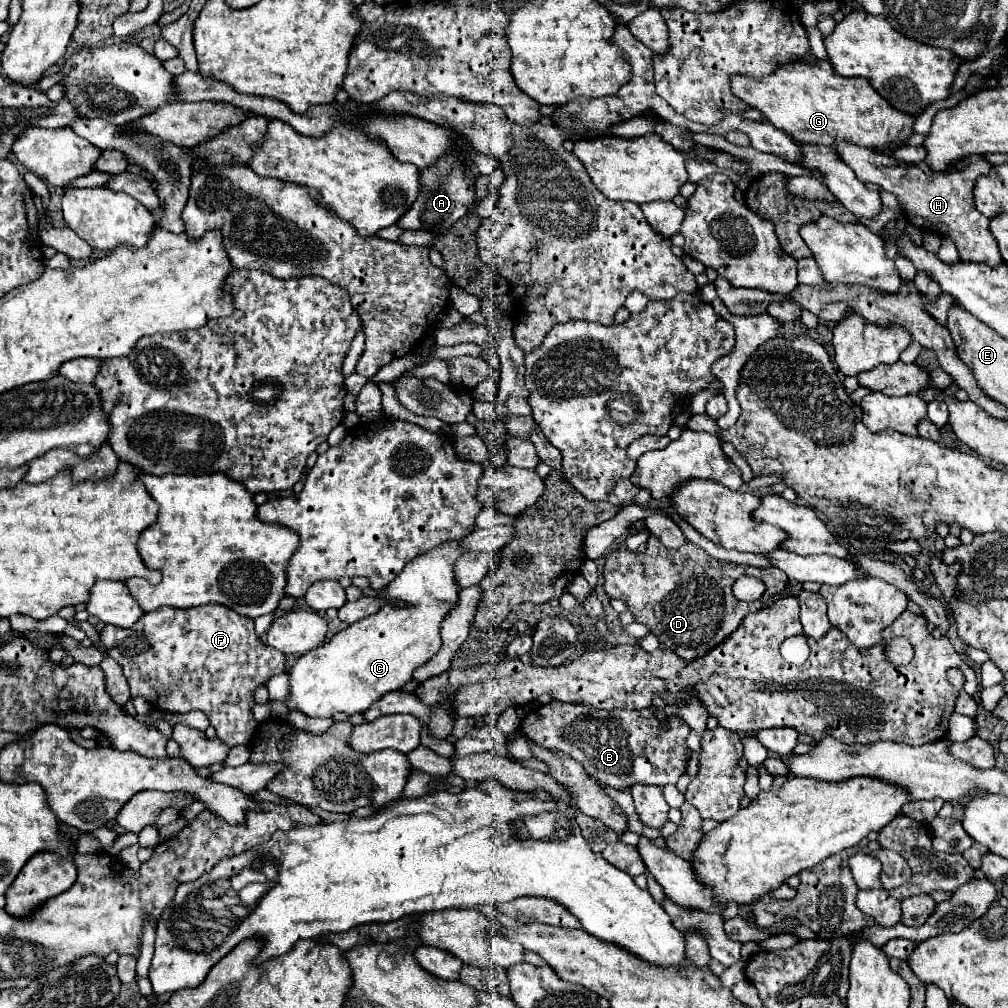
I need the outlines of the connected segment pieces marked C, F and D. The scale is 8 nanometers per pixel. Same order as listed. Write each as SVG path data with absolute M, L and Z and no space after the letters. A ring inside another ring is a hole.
M455 539L455 541L445 541L443 545L437 545L435 549L411 559L405 565L405 569L399 573L399 577L395 577L395 581L391 581L391 585L387 585L383 591L379 591L377 597L383 599L385 605L373 617L363 617L357 623L351 623L343 631L335 633L331 637L331 641L323 643L321 647L317 647L297 659L297 663L289 671L291 695L283 703L271 701L271 713L275 717L285 717L285 713L289 709L297 709L309 717L331 717L333 713L339 713L339 711L349 713L349 715L363 713L381 695L385 695L389 691L403 689L409 681L413 681L413 671L417 667L425 665L439 651L441 623L459 603L461 589L455 581L453 569L455 569L455 559L463 557L465 553L467 553L467 549L463 549L463 539ZM393 599L405 603L405 607L393 605Z
M215 603L193 609L151 611L145 613L131 629L105 625L99 635L109 653L119 653L111 657L121 665L133 699L143 697L149 705L157 705L157 709L165 713L189 713L193 709L199 709L217 729L217 737L231 747L251 741L251 735L257 727L257 721L253 717L253 693L259 685L265 685L269 677L283 673L285 667L285 655L277 649L265 647L257 639L253 619Z
M651 535L647 541L647 551L645 553L631 553L631 551L621 551L615 549L605 557L605 567L603 567L603 589L611 599L621 599L625 601L627 609L633 613L637 623L647 625L649 633L653 633L661 649L671 649L675 655L683 657L685 661L695 661L695 657L703 657L703 653L709 653L715 649L715 645L721 645L743 621L747 613L755 613L763 607L763 601L773 597L773 593L783 593L787 589L787 575L781 569L769 567L769 569L759 569L759 567L749 567L749 565L735 565L735 563L725 563L709 557L705 549L685 543L679 549L667 549L657 537ZM739 575L753 575L761 579L767 587L763 599L745 603L737 601L733 597L733 583Z

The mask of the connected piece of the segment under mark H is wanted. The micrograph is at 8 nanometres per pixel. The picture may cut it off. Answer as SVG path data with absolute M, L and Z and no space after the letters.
M839 143L837 151L841 159L855 171L859 181L875 183L883 191L897 195L901 207L905 209L909 221L921 231L929 231L941 237L951 237L957 245L960 261L983 261L989 265L1001 265L1003 257L999 253L996 239L991 235L990 220L979 213L973 205L973 183L977 177L989 173L993 165L983 155L967 155L947 167L947 171L937 173L925 161L903 163L887 153L863 149L851 143Z

